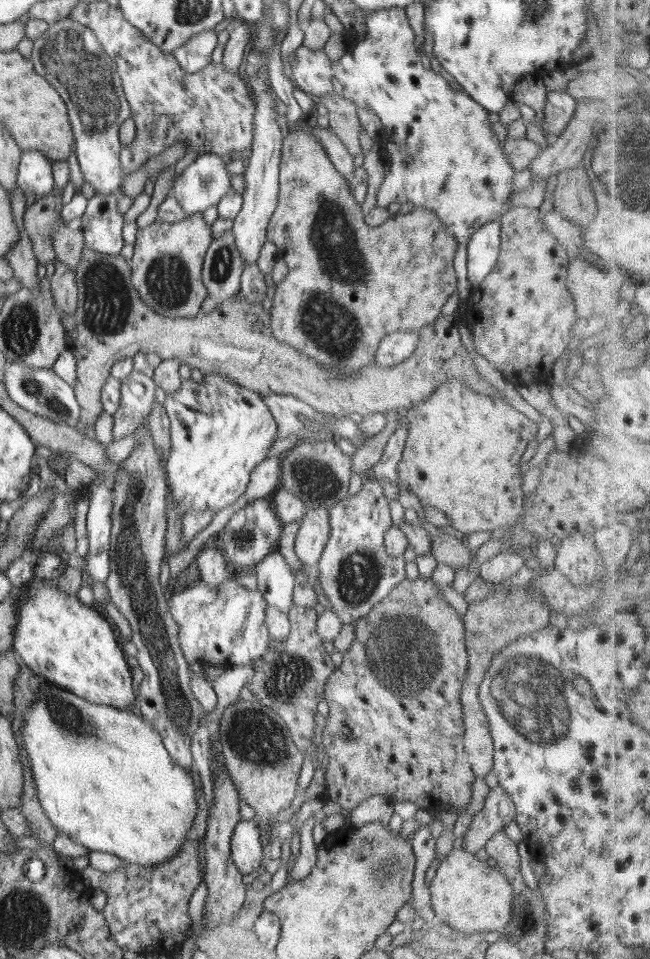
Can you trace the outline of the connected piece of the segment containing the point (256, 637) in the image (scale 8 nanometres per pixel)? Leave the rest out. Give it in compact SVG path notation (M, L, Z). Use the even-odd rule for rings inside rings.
M234 577L212 589L202 582L192 582L187 589L167 600L169 611L179 626L179 643L185 659L190 663L210 663L217 667L230 668L236 665L250 665L262 659L271 646L271 635L267 627L265 612L267 603L258 590L246 590Z

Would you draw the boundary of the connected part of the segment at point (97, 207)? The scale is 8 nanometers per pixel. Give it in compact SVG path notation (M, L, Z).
M96 194L89 198L81 216L81 231L86 249L102 255L119 255L125 246L122 239L123 214L117 207L116 194Z

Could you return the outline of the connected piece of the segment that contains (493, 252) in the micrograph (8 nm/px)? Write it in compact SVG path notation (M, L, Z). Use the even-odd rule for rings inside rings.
M501 222L483 224L474 231L467 243L467 279L473 286L481 283L492 272L501 249Z

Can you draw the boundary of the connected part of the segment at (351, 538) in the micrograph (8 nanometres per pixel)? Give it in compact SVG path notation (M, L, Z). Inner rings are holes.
M368 478L356 496L347 497L328 510L330 512L330 538L316 568L319 569L322 590L328 602L332 604L333 610L350 620L367 615L376 603L380 603L386 596L389 596L392 590L406 579L404 558L390 556L385 549L384 533L393 526L388 503L381 484Z

